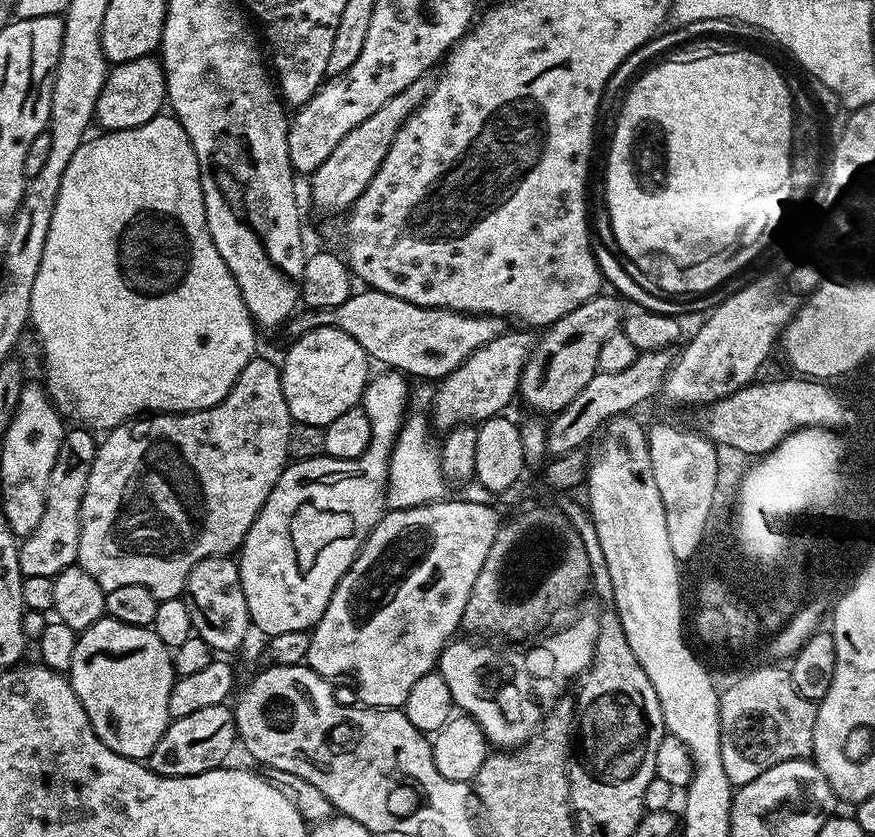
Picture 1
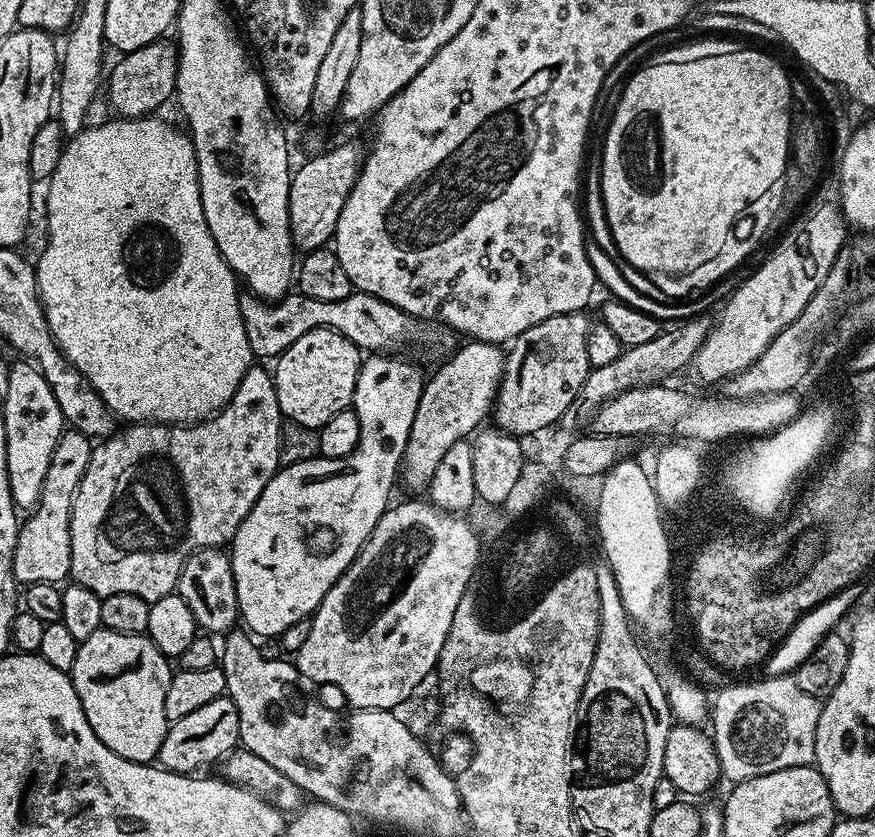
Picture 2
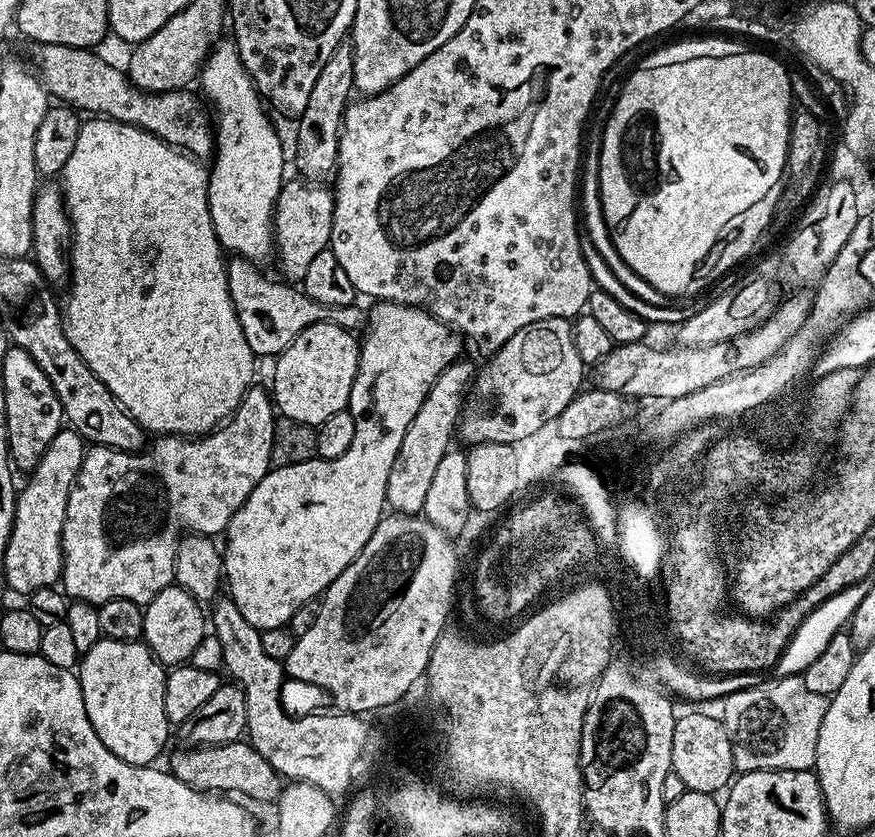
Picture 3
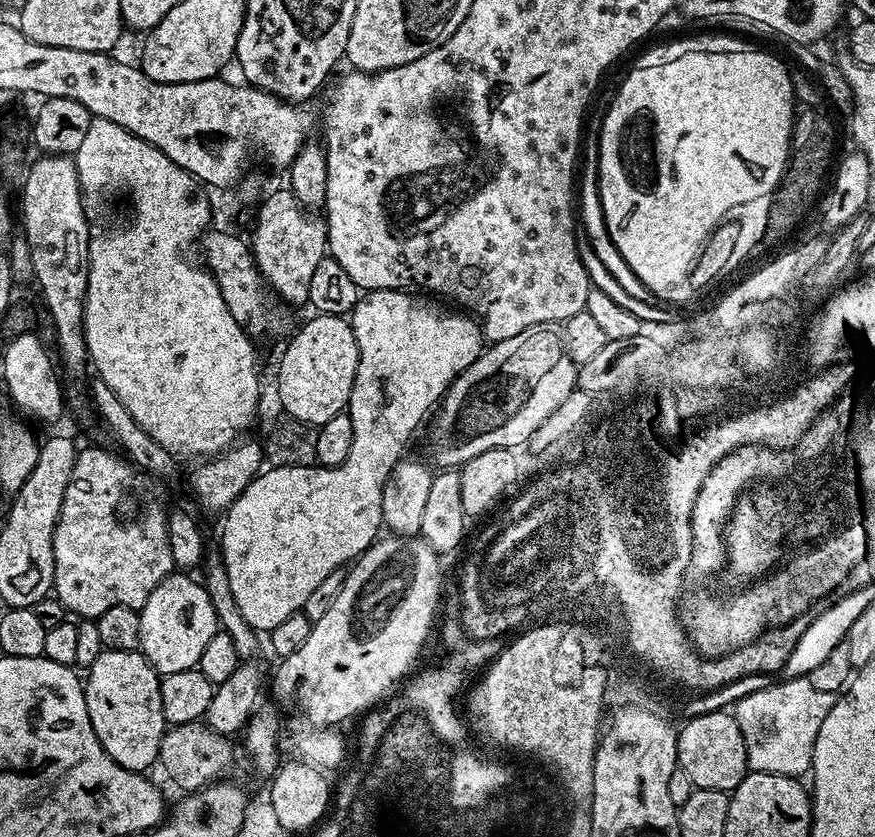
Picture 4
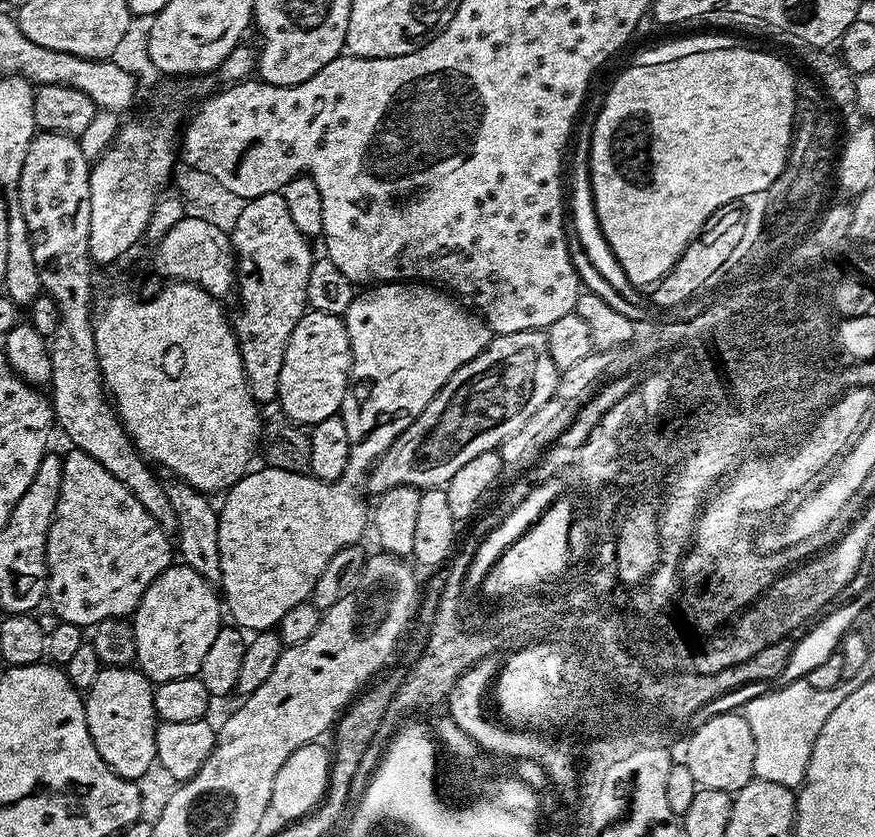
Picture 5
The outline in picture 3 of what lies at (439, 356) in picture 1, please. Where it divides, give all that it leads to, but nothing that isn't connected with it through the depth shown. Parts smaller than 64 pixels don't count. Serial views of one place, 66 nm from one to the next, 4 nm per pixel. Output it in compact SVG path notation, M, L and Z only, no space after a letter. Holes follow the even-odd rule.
M232 258L227 261L228 289L234 302L234 310L238 314L238 322L242 326L242 334L246 334L246 346L250 346L252 355L257 358L269 356L275 358L284 352L306 330L315 324L337 324L349 330L363 329L366 324L366 312L360 306L322 306L322 302L314 302L299 287L291 283L275 284L268 276L259 272L257 265L251 260Z

